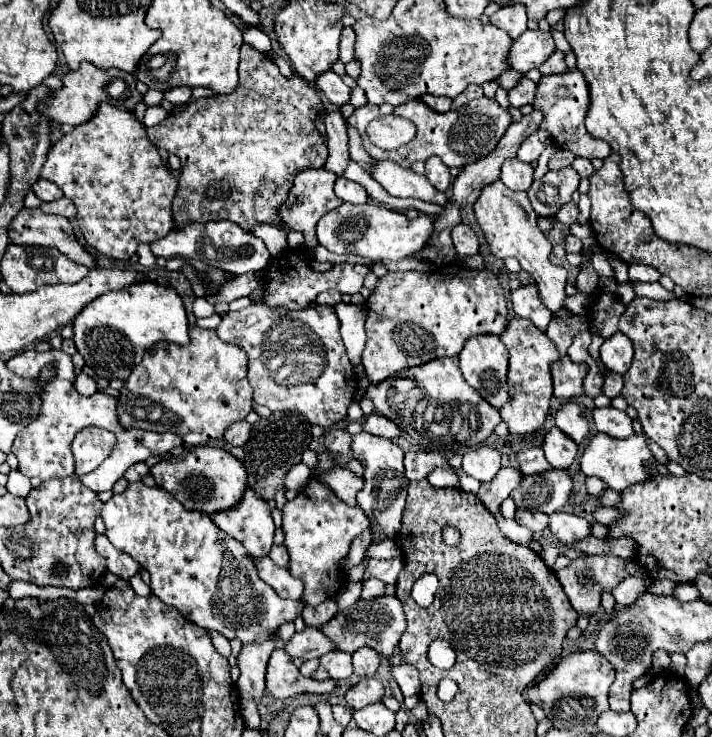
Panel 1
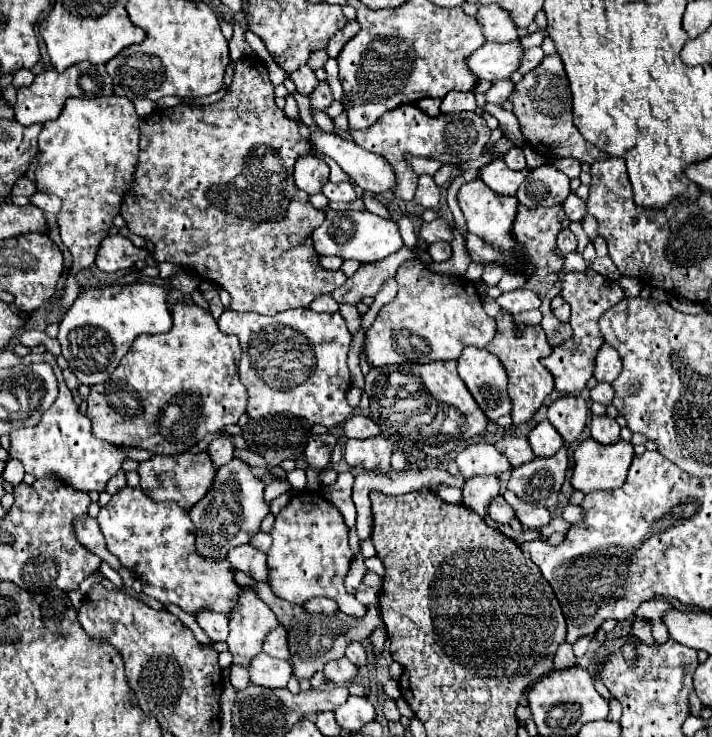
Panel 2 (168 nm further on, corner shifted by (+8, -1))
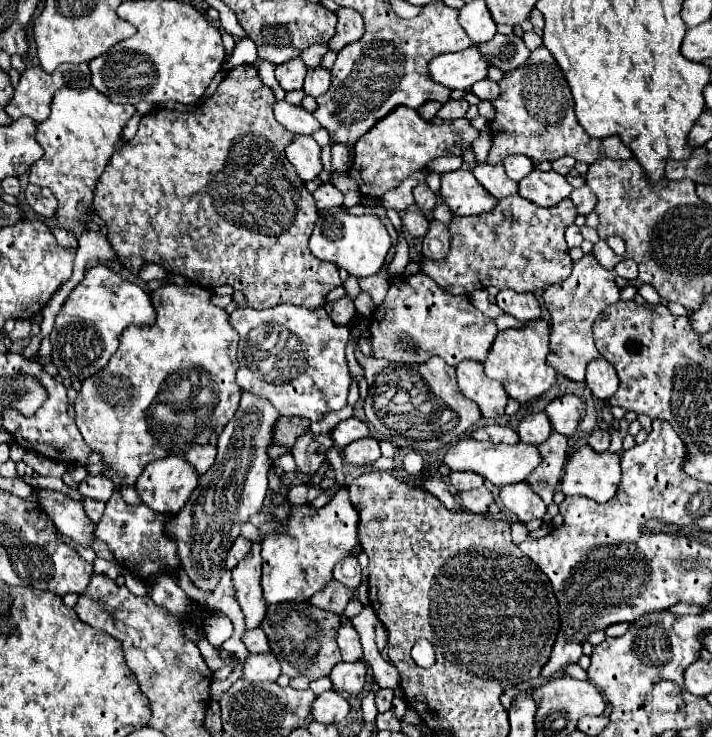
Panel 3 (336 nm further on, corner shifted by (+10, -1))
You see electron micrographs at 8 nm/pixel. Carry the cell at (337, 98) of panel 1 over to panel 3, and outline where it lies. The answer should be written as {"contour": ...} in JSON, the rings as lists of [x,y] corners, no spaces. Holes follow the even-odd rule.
{"contour":[[[293,58],[289,62],[277,64],[275,66],[275,78],[279,80],[283,90],[301,90],[303,88],[303,78],[307,74],[307,68],[301,58]]]}

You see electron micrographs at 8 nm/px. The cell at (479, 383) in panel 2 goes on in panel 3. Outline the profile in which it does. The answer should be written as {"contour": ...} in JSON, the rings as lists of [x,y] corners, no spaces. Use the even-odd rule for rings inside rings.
{"contour":[[[461,362],[457,366],[457,382],[465,398],[473,400],[485,418],[499,418],[505,414],[505,388],[483,374],[481,362]]]}

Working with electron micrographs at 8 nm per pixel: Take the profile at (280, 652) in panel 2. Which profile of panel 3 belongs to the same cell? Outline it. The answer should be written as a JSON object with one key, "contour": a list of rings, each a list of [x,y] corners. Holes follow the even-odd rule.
{"contour":[[[261,628],[247,630],[247,632],[243,634],[243,644],[247,646],[249,652],[269,652],[269,644],[267,644],[265,632],[263,632]]]}

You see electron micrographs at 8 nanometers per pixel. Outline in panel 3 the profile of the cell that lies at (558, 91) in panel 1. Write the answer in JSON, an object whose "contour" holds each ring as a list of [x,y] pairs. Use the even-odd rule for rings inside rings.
{"contour":[[[539,46],[531,52],[525,66],[511,70],[497,82],[501,92],[491,100],[495,108],[495,118],[489,122],[493,144],[487,156],[489,164],[499,164],[511,154],[523,154],[533,160],[533,164],[553,162],[561,156],[573,156],[579,162],[593,164],[599,158],[629,160],[633,158],[631,150],[623,144],[617,135],[605,140],[591,138],[579,124],[575,116],[575,102],[567,80],[557,66],[555,58],[545,46]]]}

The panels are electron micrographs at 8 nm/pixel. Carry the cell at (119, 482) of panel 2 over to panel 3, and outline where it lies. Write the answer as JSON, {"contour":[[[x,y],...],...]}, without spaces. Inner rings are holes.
{"contour":[[[87,476],[83,482],[79,482],[77,492],[83,498],[93,498],[93,500],[101,500],[107,502],[109,496],[113,494],[113,482],[109,482],[109,478],[105,476]]]}

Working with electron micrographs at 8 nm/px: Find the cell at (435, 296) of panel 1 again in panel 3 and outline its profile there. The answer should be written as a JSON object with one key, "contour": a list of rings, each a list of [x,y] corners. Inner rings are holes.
{"contour":[[[425,274],[411,278],[393,278],[387,298],[375,308],[371,316],[373,356],[391,362],[427,362],[431,356],[443,358],[447,364],[457,366],[463,360],[485,362],[491,344],[497,336],[497,326],[491,318],[475,310],[469,298],[441,294],[437,284]]]}

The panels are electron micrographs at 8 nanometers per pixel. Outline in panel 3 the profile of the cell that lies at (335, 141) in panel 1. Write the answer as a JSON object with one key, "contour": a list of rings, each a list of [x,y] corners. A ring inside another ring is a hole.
{"contour":[[[317,66],[317,68],[309,68],[307,76],[305,76],[305,94],[317,98],[321,94],[325,94],[325,90],[329,90],[329,82],[331,82],[331,74],[325,66]]]}

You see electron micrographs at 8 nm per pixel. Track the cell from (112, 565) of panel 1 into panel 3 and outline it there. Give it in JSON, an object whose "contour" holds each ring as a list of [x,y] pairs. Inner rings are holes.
{"contour":[[[45,488],[37,490],[37,500],[65,536],[87,546],[93,542],[93,526],[89,526],[89,518],[85,518],[81,500],[73,500],[67,494]]]}

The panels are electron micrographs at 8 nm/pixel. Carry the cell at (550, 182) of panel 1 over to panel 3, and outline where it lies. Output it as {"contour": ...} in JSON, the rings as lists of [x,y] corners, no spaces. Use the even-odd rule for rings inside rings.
{"contour":[[[533,170],[527,178],[523,178],[519,182],[519,196],[527,198],[539,206],[553,206],[565,198],[569,198],[569,194],[573,192],[573,188],[567,184],[567,180],[549,170]]]}

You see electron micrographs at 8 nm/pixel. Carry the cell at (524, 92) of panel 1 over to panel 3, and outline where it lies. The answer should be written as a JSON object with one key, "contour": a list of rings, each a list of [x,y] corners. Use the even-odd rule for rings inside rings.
{"contour":[[[483,78],[483,80],[479,80],[479,82],[475,82],[475,84],[471,86],[471,92],[473,92],[479,100],[493,100],[493,98],[497,98],[497,94],[499,94],[499,86],[497,86],[497,82],[491,82],[491,80]]]}

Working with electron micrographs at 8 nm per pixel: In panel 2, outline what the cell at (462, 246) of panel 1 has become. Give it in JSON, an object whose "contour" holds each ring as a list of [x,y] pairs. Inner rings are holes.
{"contour":[[[435,218],[433,222],[423,222],[423,226],[421,226],[421,232],[419,232],[419,236],[423,236],[429,244],[433,244],[433,242],[451,242],[453,240],[453,230],[451,230],[451,226],[443,220],[443,218]]]}

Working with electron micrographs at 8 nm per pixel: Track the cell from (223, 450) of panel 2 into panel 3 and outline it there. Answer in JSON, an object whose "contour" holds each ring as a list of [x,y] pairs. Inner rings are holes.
{"contour":[[[211,444],[205,446],[193,446],[183,458],[195,468],[197,474],[205,474],[211,466],[213,466],[213,458],[215,458],[217,448]]]}

